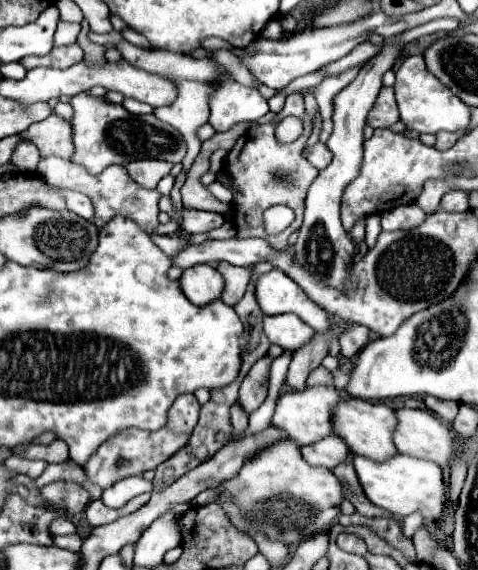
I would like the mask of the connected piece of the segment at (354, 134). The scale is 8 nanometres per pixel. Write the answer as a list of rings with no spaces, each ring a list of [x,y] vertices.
[[[387,45],[383,51],[373,57],[355,77],[353,83],[349,83],[343,91],[339,91],[333,97],[333,133],[327,141],[329,151],[333,153],[333,161],[327,169],[319,173],[319,177],[313,181],[309,195],[307,195],[307,209],[305,209],[305,221],[299,229],[299,237],[291,249],[293,257],[297,259],[297,265],[301,265],[305,271],[309,271],[317,281],[321,281],[327,287],[333,287],[337,291],[347,291],[349,283],[349,269],[353,267],[355,255],[355,243],[349,237],[349,233],[343,229],[339,219],[341,209],[341,197],[345,187],[357,177],[359,165],[363,159],[363,127],[367,113],[371,111],[379,89],[381,89],[381,77],[387,69],[393,67],[401,45]]]

